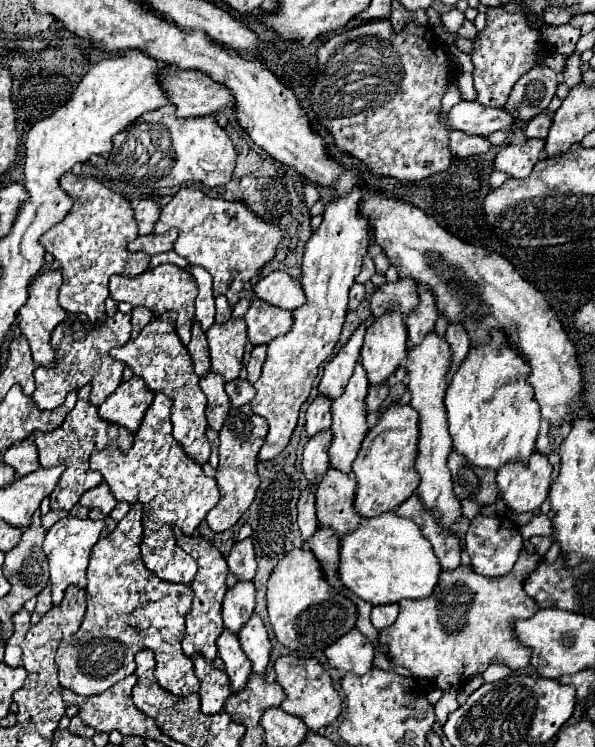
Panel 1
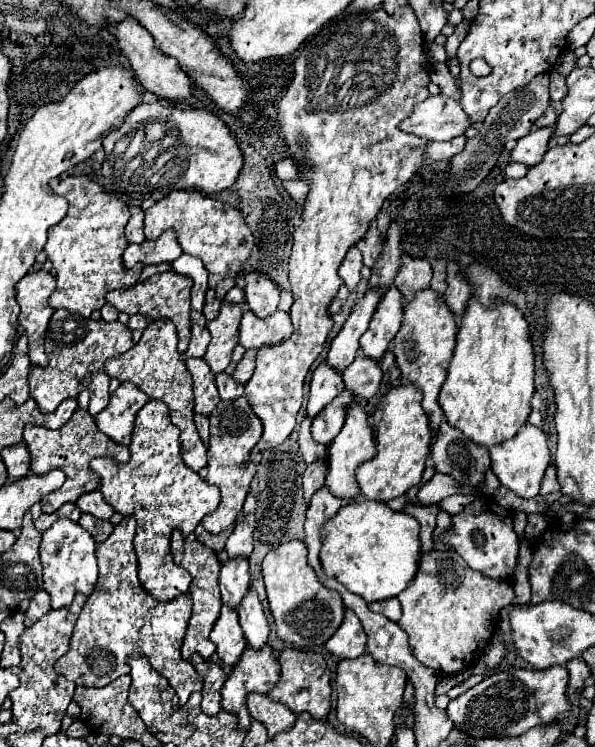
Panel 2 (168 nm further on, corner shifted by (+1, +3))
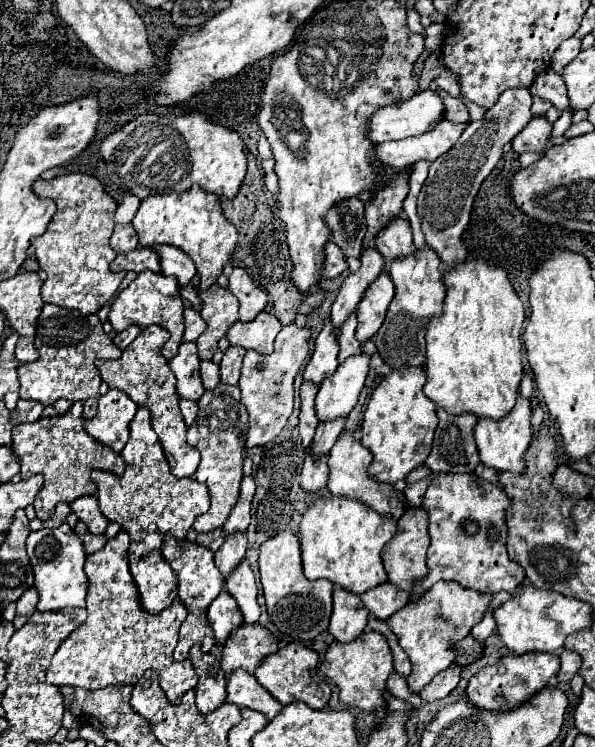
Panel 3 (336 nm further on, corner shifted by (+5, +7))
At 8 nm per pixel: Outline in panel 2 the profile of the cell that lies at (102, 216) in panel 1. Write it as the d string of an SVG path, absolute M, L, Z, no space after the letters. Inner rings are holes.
M56 177L50 181L50 187L70 203L66 217L48 231L48 243L44 247L56 269L58 281L50 305L54 309L68 309L82 317L90 317L94 309L100 309L106 303L104 295L108 291L132 287L144 267L134 265L132 269L126 269L122 265L122 253L128 247L124 225L130 219L130 211L124 201L112 197L88 177Z

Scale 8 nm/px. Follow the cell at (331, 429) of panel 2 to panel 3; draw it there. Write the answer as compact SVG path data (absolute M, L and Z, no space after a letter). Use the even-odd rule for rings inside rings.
M360 353L342 361L332 377L322 381L316 395L316 415L320 421L346 417L358 403L358 395L368 375L370 355Z

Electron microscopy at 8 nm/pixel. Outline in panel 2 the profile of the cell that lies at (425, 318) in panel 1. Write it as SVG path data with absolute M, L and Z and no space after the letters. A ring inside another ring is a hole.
M404 255L400 273L396 275L394 285L402 293L404 301L412 301L416 291L430 287L430 279L432 279L432 267L428 259L414 259Z

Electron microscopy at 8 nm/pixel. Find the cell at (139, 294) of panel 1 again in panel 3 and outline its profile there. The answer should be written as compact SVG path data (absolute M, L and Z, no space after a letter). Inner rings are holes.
M142 271L124 291L118 293L108 321L112 323L112 329L116 333L124 331L130 325L138 325L138 327L160 325L160 327L164 327L170 333L170 339L162 347L162 355L166 359L172 359L174 353L178 351L178 347L182 343L182 335L184 335L184 315L182 315L182 311L184 309L182 309L182 297L178 293L178 281L174 281L174 277L166 277L162 273Z

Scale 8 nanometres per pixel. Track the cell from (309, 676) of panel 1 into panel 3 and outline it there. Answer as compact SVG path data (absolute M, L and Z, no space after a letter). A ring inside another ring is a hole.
M288 643L286 647L278 649L262 661L254 675L258 683L282 705L288 705L292 701L304 701L312 709L324 709L328 705L330 685L324 681L318 669L318 653L302 643Z

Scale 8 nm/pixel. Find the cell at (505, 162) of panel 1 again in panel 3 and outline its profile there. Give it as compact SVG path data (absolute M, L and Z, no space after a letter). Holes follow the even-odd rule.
M540 115L532 117L528 125L512 139L512 149L516 153L526 153L526 151L544 151L548 137L552 131L552 123Z

